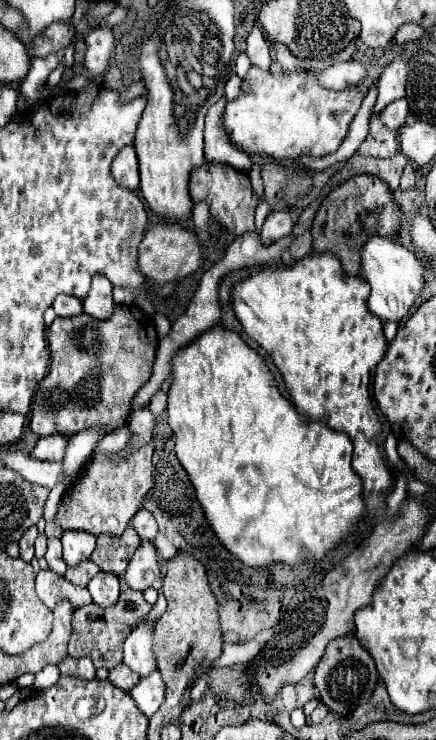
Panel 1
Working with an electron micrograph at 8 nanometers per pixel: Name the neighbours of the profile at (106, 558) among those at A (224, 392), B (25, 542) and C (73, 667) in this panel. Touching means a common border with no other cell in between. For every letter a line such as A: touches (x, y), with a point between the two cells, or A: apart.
A: apart
B: apart
C: apart

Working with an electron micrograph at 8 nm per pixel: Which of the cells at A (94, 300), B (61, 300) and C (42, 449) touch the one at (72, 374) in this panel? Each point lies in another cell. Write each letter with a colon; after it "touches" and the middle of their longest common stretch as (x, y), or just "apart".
A: touches (100, 319)
B: touches (69, 317)
C: touches (51, 434)

